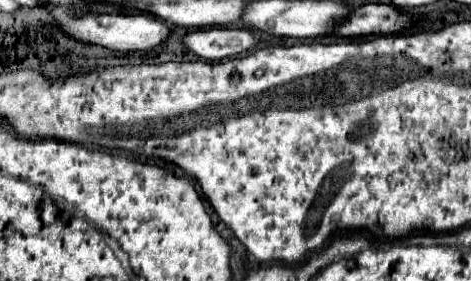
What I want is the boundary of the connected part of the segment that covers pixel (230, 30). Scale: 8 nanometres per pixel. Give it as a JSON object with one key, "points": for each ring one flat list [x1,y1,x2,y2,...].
{"points":[[209,27,183,35,183,45,207,61,229,59,257,45,257,37,245,27]]}

